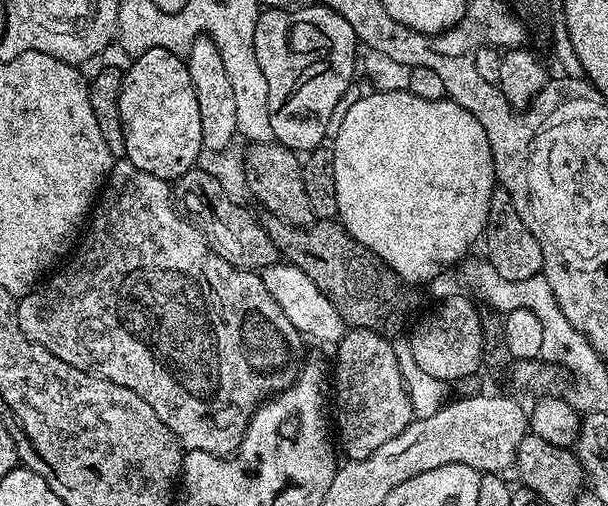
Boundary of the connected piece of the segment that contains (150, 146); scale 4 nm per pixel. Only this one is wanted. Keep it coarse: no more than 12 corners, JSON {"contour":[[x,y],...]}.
{"contour":[[136,55],[119,92],[125,158],[175,180],[203,154],[186,59]]}

